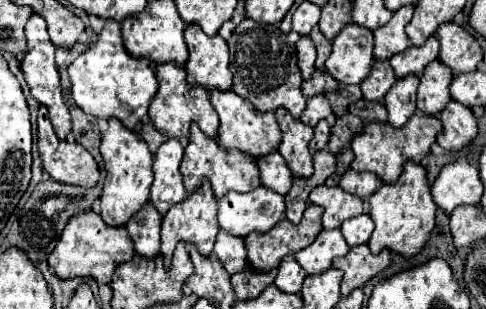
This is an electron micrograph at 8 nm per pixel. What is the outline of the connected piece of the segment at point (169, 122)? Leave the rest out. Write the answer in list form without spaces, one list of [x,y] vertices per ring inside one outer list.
[[[165,63],[165,65],[157,65],[157,81],[159,81],[159,93],[155,95],[155,99],[149,105],[149,119],[153,121],[155,129],[167,137],[189,137],[189,127],[191,123],[197,123],[201,127],[201,131],[215,139],[217,137],[217,129],[219,129],[219,117],[213,109],[213,105],[209,103],[209,93],[201,87],[191,87],[187,85],[185,79],[185,69],[175,65],[175,63]]]

